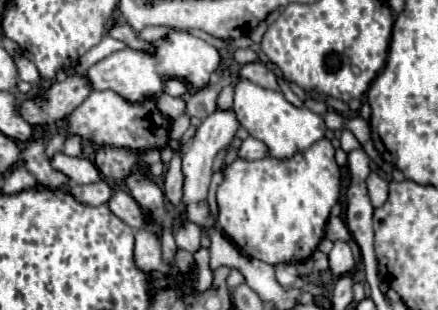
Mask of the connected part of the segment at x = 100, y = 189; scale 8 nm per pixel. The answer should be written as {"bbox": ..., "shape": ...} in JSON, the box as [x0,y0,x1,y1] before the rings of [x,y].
{"bbox":[71,180,113,206],"shape":[[[101,180],[101,182],[95,182],[95,184],[87,184],[87,186],[73,186],[71,194],[83,204],[101,206],[101,204],[107,204],[111,200],[113,188],[105,180]]]}

